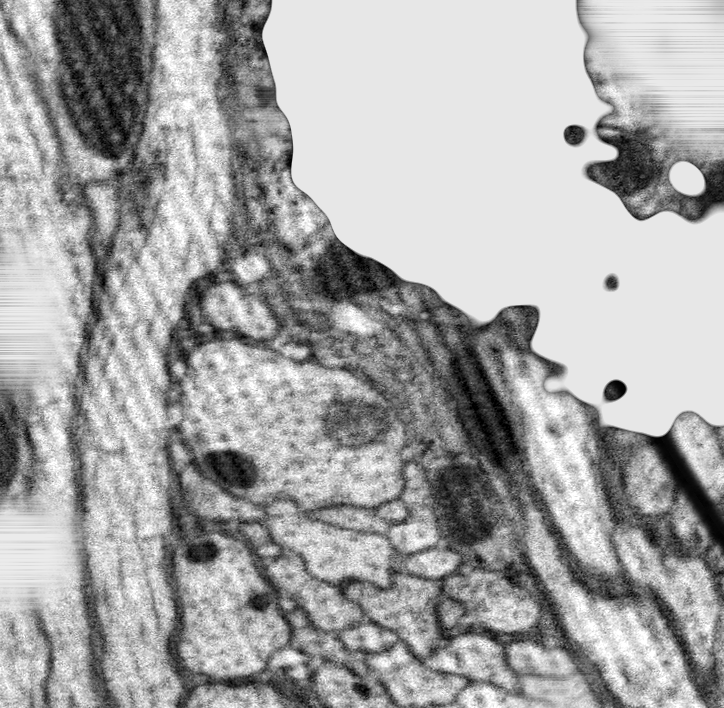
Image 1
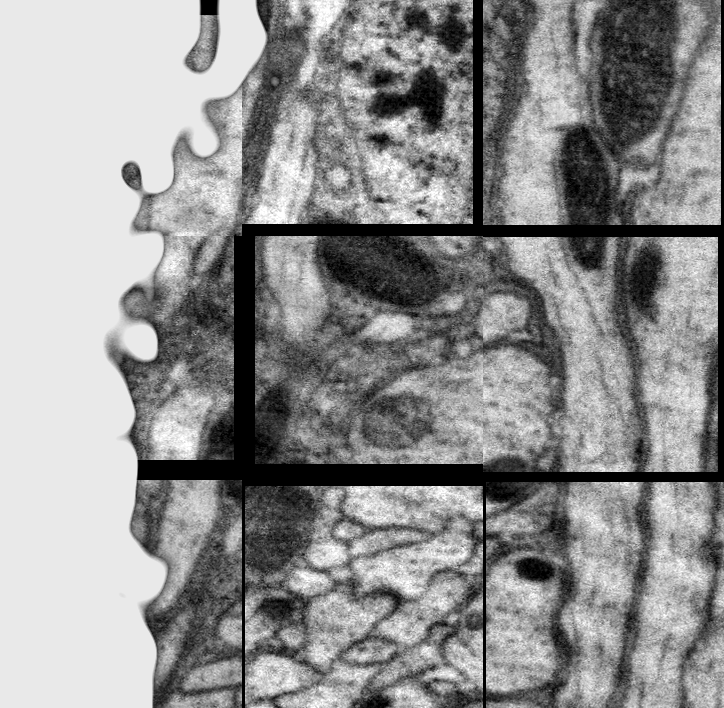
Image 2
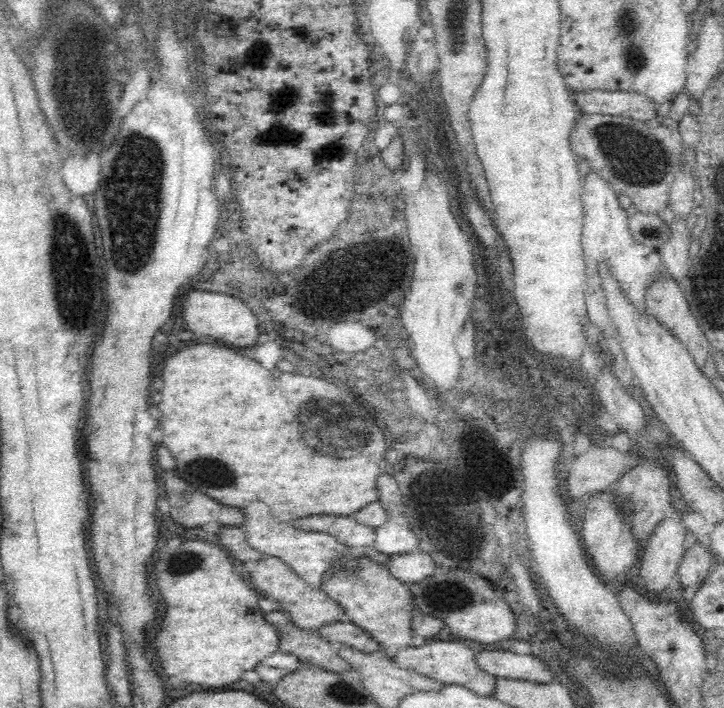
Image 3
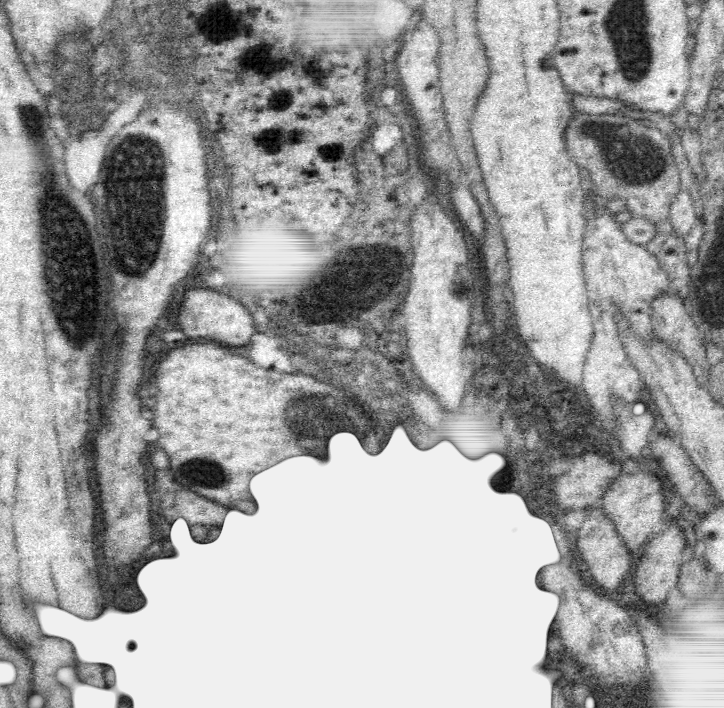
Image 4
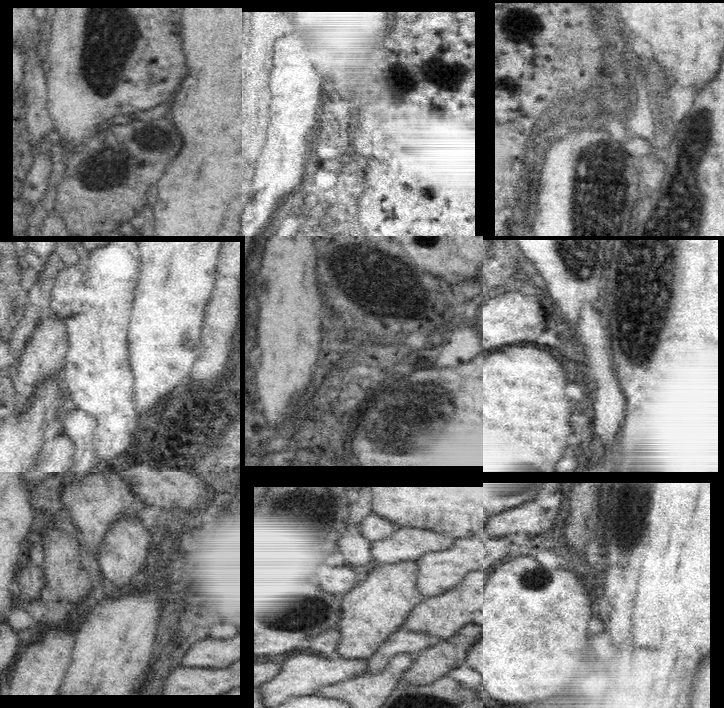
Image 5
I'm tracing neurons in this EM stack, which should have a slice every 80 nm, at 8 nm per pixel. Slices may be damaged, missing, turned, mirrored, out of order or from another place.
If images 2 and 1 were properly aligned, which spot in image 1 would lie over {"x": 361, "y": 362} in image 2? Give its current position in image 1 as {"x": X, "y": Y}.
{"x": 389, "y": 360}

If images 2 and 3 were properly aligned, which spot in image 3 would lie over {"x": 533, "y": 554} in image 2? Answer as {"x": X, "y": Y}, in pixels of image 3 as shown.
{"x": 193, "y": 544}

